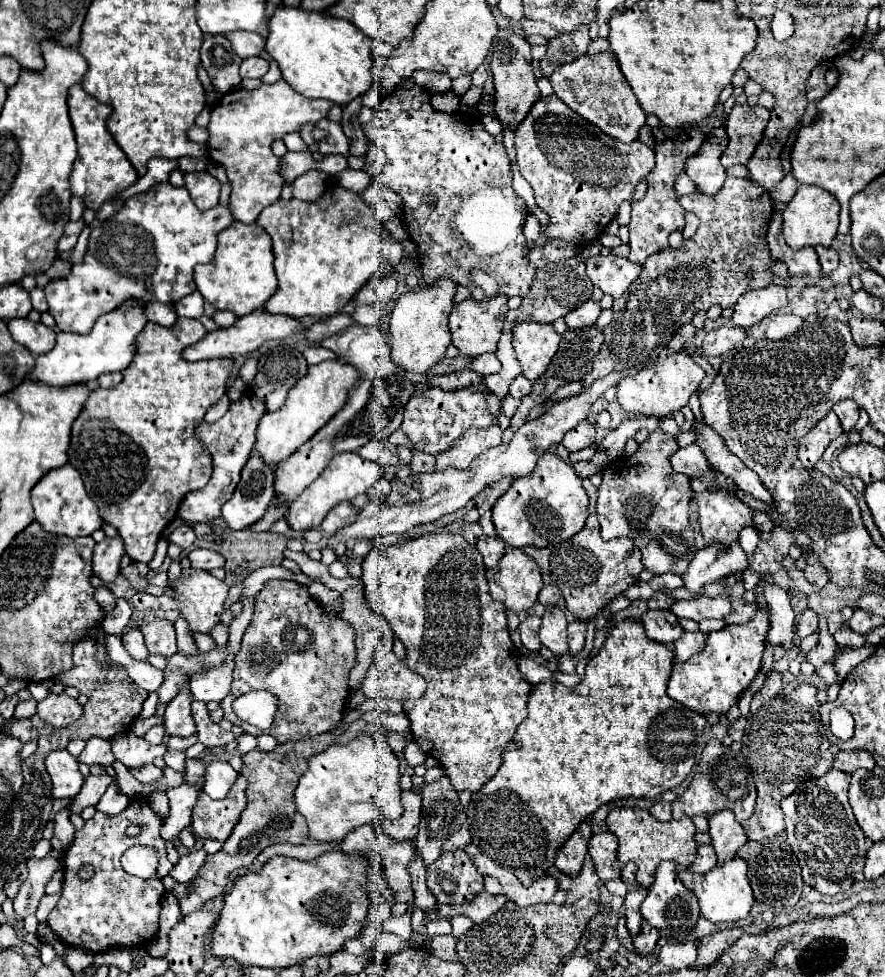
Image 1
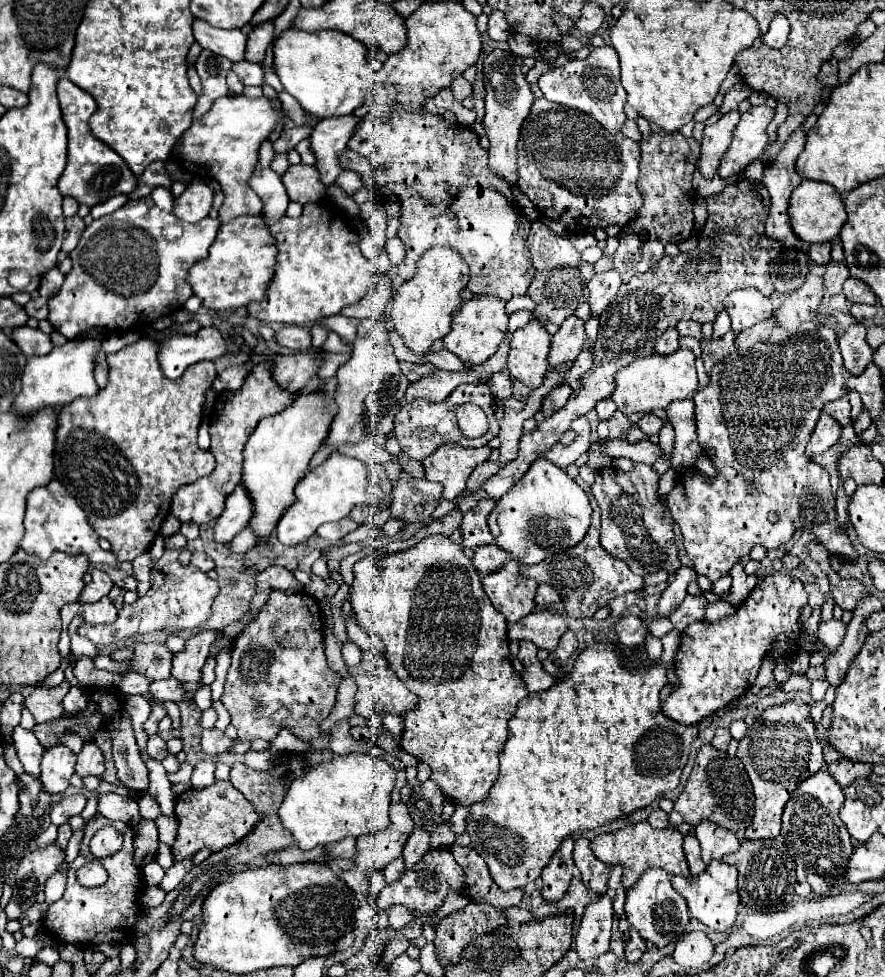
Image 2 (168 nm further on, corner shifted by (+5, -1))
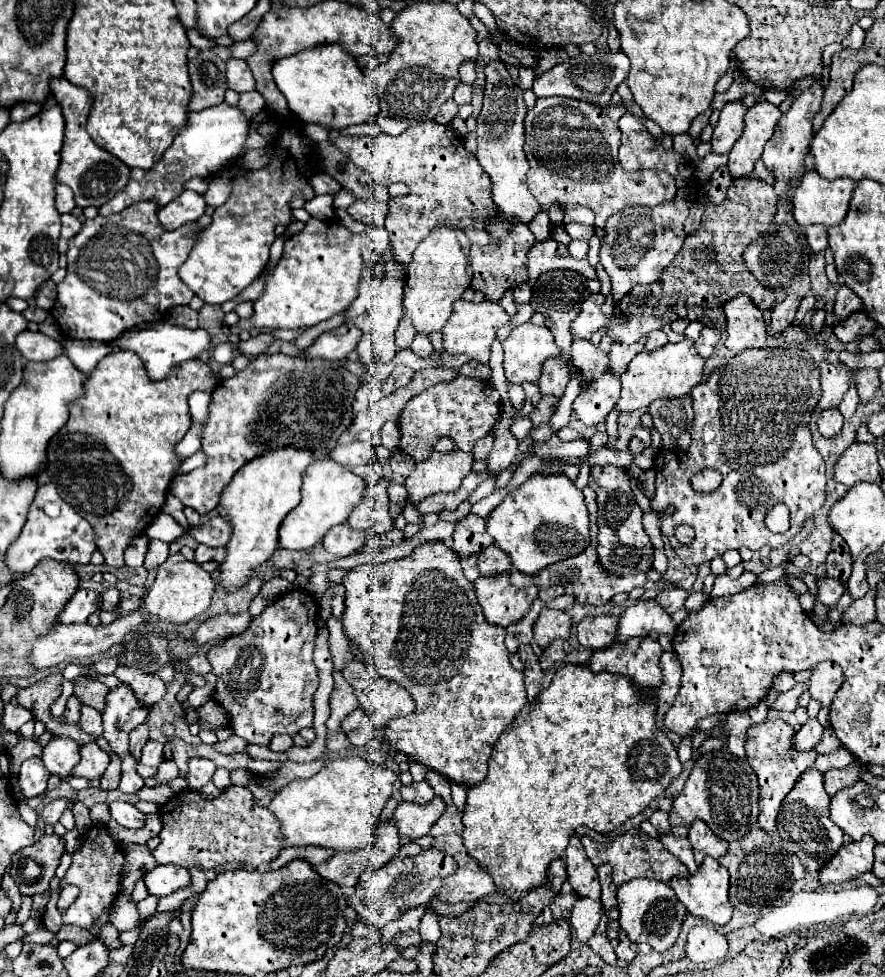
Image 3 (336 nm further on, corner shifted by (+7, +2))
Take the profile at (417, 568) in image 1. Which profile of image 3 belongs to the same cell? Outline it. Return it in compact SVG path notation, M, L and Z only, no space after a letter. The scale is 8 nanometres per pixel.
M432 542L432 544L422 544L420 548L416 548L410 556L400 558L400 560L390 560L384 564L366 564L366 566L358 566L354 570L350 570L346 574L346 578L342 580L344 588L346 588L346 608L344 608L344 634L348 636L350 642L358 644L362 654L364 654L364 662L382 678L394 680L396 684L404 686L410 696L416 702L416 710L410 716L404 718L396 718L390 720L390 724L384 728L384 736L388 740L388 744L392 748L396 748L398 752L404 752L406 756L410 756L412 760L424 764L430 770L440 772L442 776L446 776L452 782L460 782L464 786L474 786L480 784L486 778L488 772L488 758L492 754L492 748L496 744L496 740L500 738L500 734L514 722L514 718L518 716L518 712L526 706L526 692L524 692L524 676L522 672L516 672L510 666L508 660L508 650L504 646L504 636L506 630L504 628L496 628L488 622L484 622L484 616L480 612L480 606L476 604L476 596L474 596L474 584L468 582L462 574L462 566L460 566L460 558L456 556L456 552L452 552L450 548L446 548L442 542Z

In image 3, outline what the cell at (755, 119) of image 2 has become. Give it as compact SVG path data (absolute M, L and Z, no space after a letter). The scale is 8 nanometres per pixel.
M758 102L746 112L744 134L736 140L728 160L728 170L734 178L746 176L754 170L754 162L762 156L764 144L772 136L780 116L782 112L770 102Z

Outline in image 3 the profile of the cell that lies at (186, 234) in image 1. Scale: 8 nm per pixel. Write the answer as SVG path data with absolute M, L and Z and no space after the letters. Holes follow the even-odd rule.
M144 200L128 206L124 212L86 220L70 240L66 254L68 274L58 284L58 300L52 310L64 336L110 342L128 328L148 320L164 320L170 308L192 300L194 294L180 280L178 266L188 258L196 230L192 230L192 224L184 224L184 228L174 232L164 232L156 212L158 206L152 200ZM82 266L92 266L100 274L90 276L94 280L86 280L78 274ZM106 276L108 282L102 280Z

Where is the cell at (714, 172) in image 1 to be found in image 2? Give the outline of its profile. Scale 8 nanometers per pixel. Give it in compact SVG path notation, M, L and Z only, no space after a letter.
M728 111L716 123L705 127L700 157L696 161L696 169L702 173L702 177L712 179L716 175L720 157L724 155L732 141L732 129L738 123L738 119L740 119L738 111Z

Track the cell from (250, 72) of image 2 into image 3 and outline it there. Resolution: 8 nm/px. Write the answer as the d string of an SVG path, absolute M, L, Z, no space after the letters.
M228 60L226 64L226 84L230 90L242 94L254 90L254 78L244 60Z

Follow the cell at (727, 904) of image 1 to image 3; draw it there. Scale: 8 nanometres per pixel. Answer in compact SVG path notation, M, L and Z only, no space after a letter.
M706 858L696 874L692 874L690 878L676 876L670 880L670 886L690 914L694 914L706 922L724 926L732 918L732 904L728 900L728 880L730 880L730 876L726 874L726 868L722 864L718 864L714 858Z

